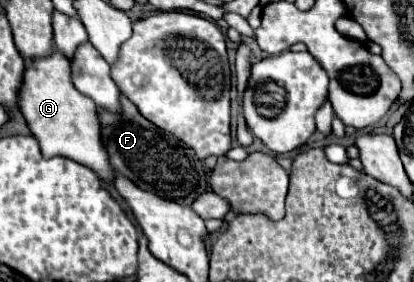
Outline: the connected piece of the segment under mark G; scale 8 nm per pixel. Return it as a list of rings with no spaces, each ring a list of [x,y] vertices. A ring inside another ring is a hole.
[[[54,49],[48,57],[26,61],[26,73],[22,77],[22,97],[18,97],[18,109],[26,117],[32,135],[38,139],[44,157],[66,155],[90,167],[102,179],[114,181],[114,171],[110,167],[98,131],[96,103],[90,101],[90,97],[78,93],[78,89],[74,89],[70,77],[70,61],[62,51]]]

